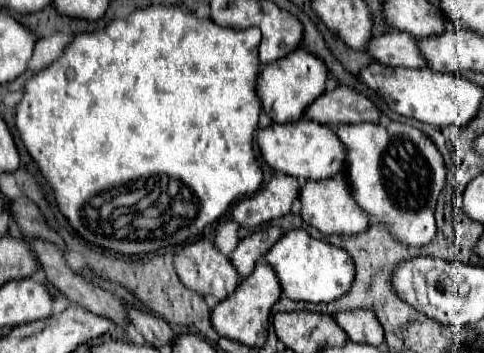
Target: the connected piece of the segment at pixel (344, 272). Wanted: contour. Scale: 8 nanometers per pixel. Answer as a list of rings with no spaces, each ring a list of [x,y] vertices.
[[[295,228],[281,236],[275,246],[267,252],[267,262],[275,268],[283,294],[291,300],[305,302],[331,302],[343,296],[355,278],[355,262],[347,254],[347,250],[327,244],[323,240],[313,238],[309,232]]]

